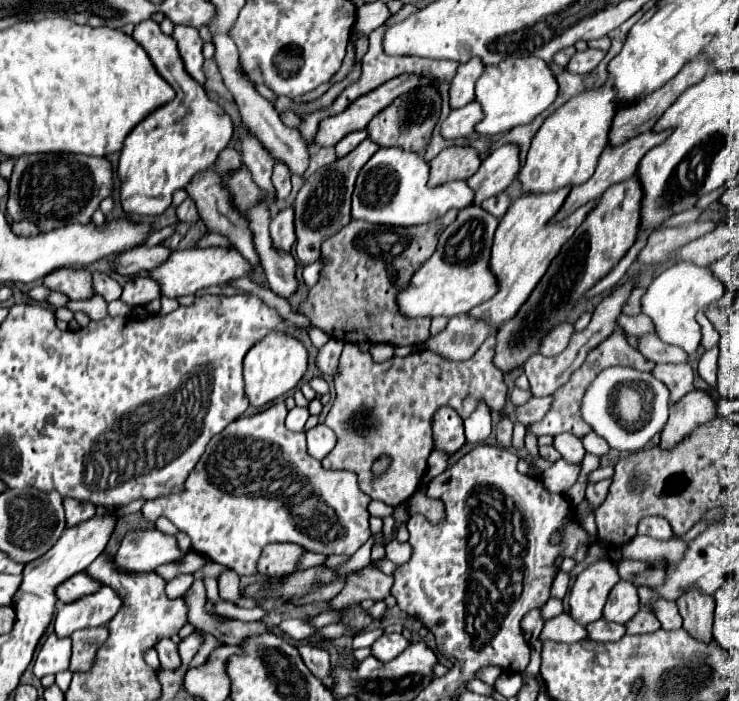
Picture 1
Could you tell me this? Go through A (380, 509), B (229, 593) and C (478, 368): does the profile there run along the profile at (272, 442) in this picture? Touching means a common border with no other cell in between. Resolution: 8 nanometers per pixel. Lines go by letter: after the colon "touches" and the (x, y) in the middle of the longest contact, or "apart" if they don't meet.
A: touches (367, 509)
B: touches (235, 571)
C: touches (348, 472)

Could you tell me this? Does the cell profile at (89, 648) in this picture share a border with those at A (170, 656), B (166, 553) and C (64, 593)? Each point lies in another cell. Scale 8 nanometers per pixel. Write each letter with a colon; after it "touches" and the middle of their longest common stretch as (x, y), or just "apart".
A: apart
B: apart
C: apart

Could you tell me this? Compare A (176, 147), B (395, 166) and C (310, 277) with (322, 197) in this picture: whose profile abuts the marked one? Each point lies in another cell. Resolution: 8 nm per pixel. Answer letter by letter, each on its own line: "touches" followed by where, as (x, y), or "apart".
A: apart
B: touches (356, 179)
C: touches (312, 262)

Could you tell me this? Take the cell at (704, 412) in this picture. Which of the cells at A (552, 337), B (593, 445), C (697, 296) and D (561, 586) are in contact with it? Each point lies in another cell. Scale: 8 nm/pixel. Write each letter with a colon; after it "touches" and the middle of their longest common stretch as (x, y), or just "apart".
A: apart
B: apart
C: apart
D: apart

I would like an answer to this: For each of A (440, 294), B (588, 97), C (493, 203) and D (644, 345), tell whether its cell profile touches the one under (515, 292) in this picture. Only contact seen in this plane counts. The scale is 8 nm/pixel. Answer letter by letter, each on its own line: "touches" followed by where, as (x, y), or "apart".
A: touches (491, 269)
B: touches (546, 191)
C: touches (506, 211)
D: apart

